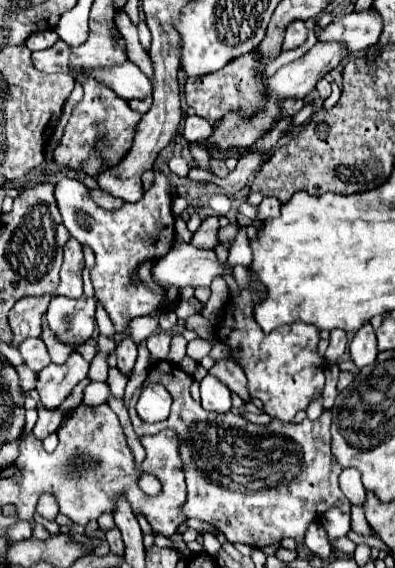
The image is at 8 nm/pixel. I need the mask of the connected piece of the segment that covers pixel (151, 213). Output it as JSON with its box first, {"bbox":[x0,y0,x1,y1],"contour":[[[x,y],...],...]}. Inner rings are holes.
{"bbox":[56,170,178,334],"contour":[[[154,170],[154,182],[146,190],[142,200],[106,212],[90,200],[84,184],[80,184],[78,180],[62,178],[56,184],[56,200],[64,218],[64,226],[68,228],[70,236],[74,236],[80,244],[88,244],[96,254],[96,264],[90,270],[90,280],[94,286],[94,296],[108,312],[116,334],[124,334],[128,324],[138,316],[174,308],[174,302],[178,298],[176,286],[162,286],[160,282],[156,282],[162,288],[162,294],[156,294],[146,284],[144,290],[136,290],[132,282],[132,276],[144,262],[158,262],[158,258],[162,258],[170,250],[170,246],[174,246],[174,214],[170,188],[170,178],[164,176],[160,170]]]}

